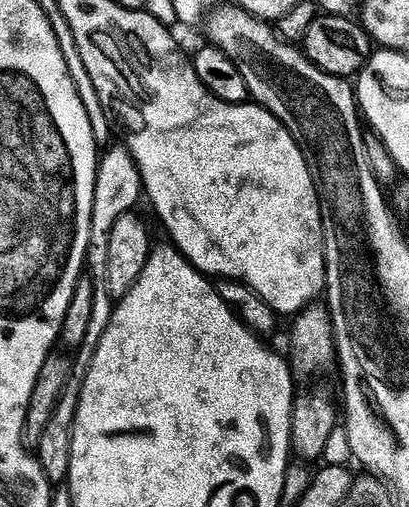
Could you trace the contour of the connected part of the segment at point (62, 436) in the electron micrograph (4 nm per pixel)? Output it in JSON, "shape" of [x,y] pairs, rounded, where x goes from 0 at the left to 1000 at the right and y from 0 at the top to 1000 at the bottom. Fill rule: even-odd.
{"shape":[[[291,282],[271,296],[254,300],[242,314],[242,335],[232,355],[232,383],[227,385],[227,424],[222,426],[222,462],[218,464],[218,487],[213,489],[210,536],[232,554],[227,615],[218,631],[213,661],[198,684],[188,692],[188,704],[176,722],[176,740],[161,769],[152,779],[149,795],[120,830],[120,842],[105,852],[103,874],[95,890],[103,899],[139,897],[130,919],[117,919],[117,939],[125,947],[154,953],[164,947],[169,929],[169,905],[176,890],[176,854],[183,840],[186,807],[193,801],[196,771],[203,765],[203,744],[222,720],[225,704],[235,696],[244,669],[264,651],[274,633],[281,594],[262,574],[262,536],[267,535],[267,464],[276,464],[276,448],[296,424],[323,418],[333,410],[340,389],[352,387],[350,355],[340,343],[335,321],[325,306],[311,296],[308,284]]]}

